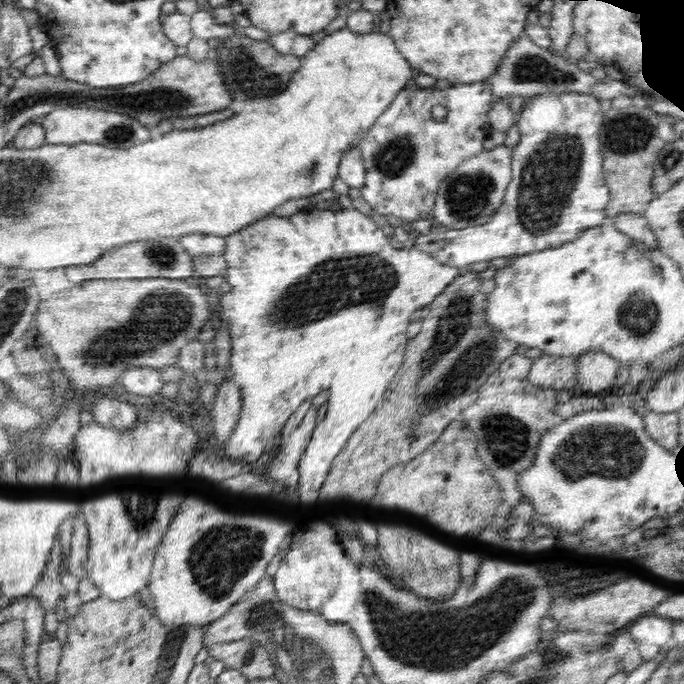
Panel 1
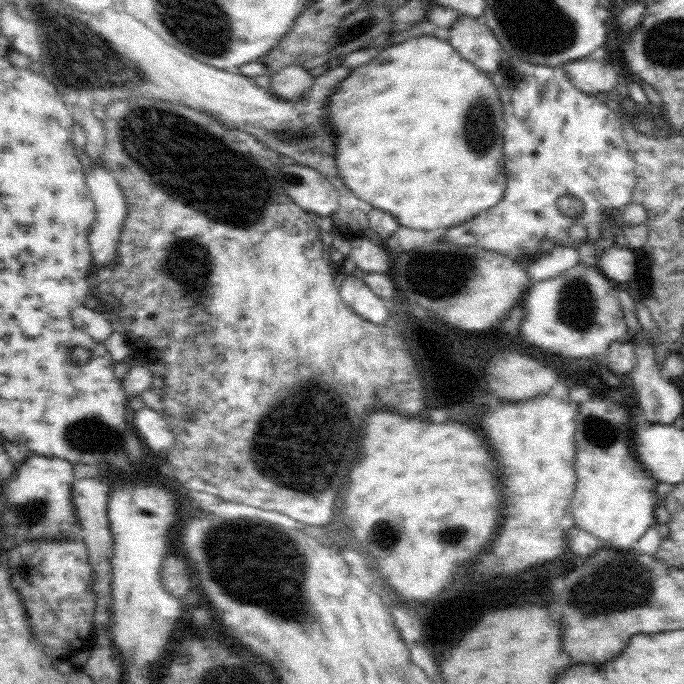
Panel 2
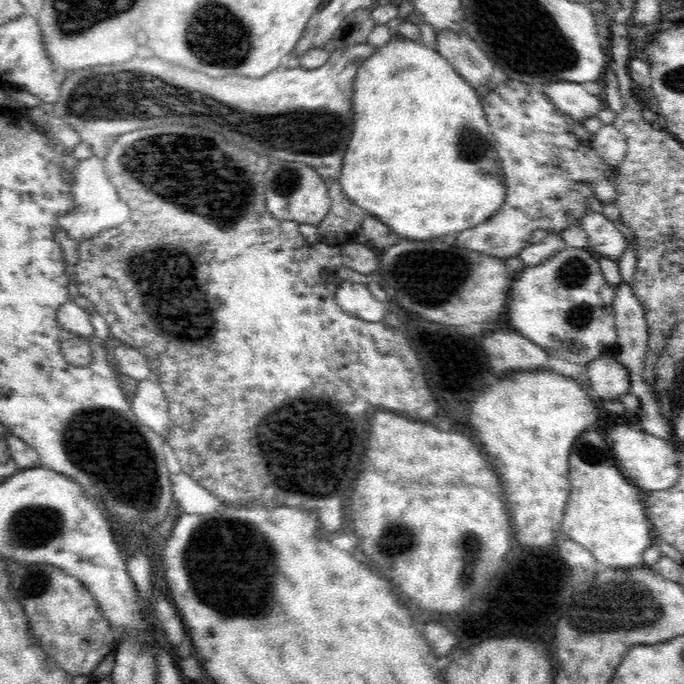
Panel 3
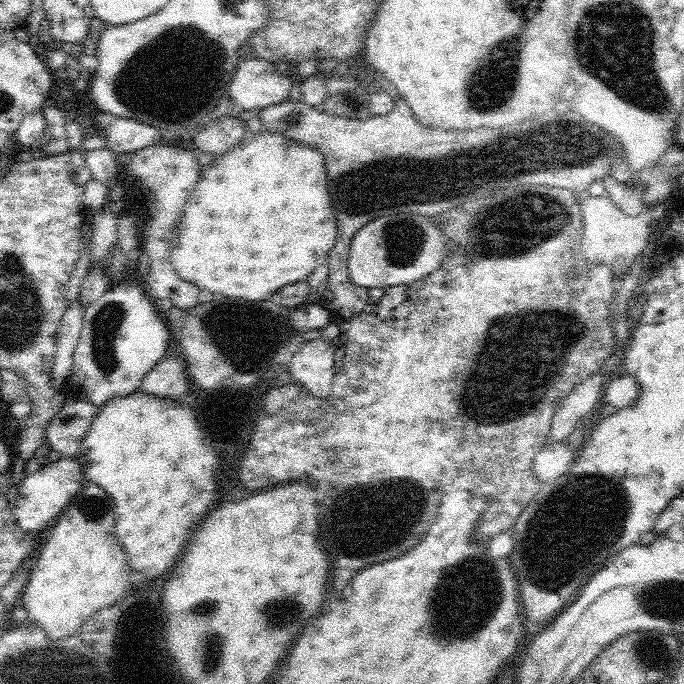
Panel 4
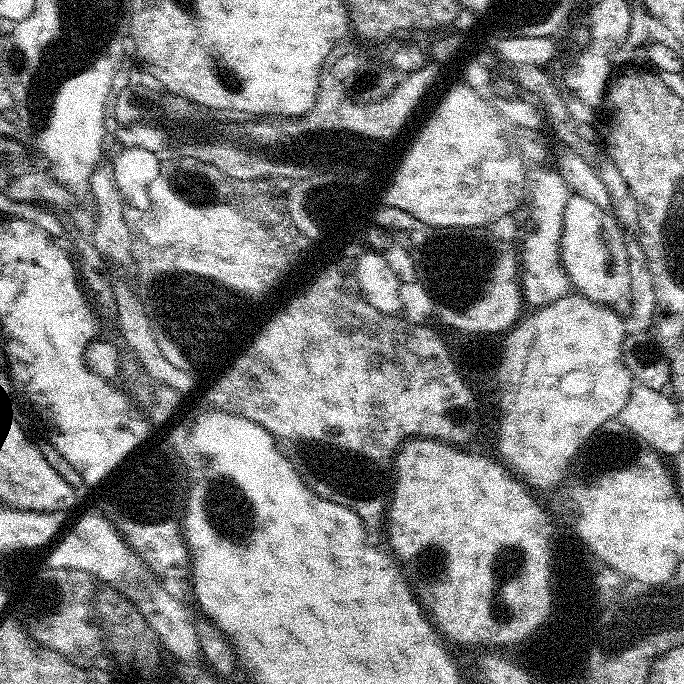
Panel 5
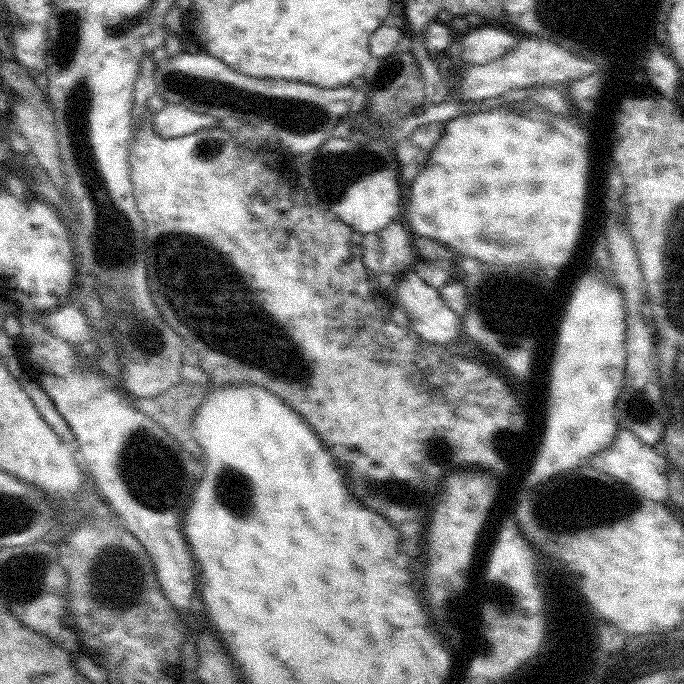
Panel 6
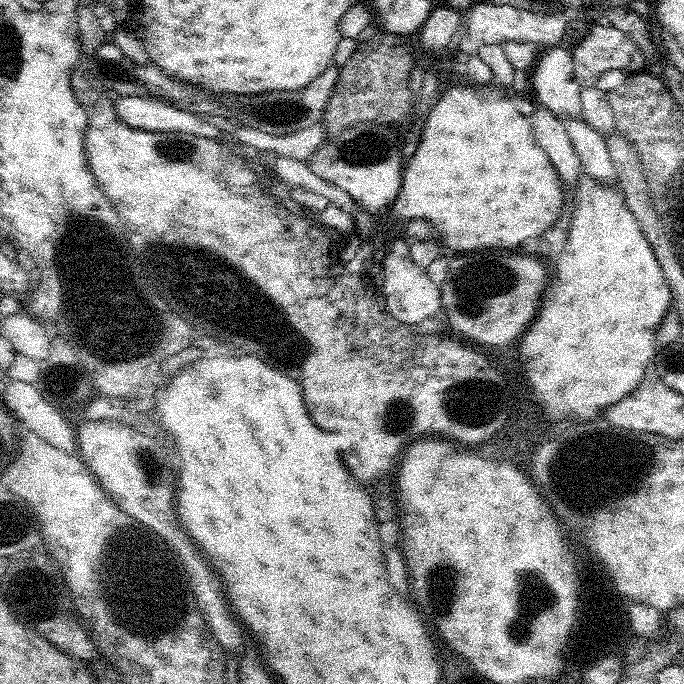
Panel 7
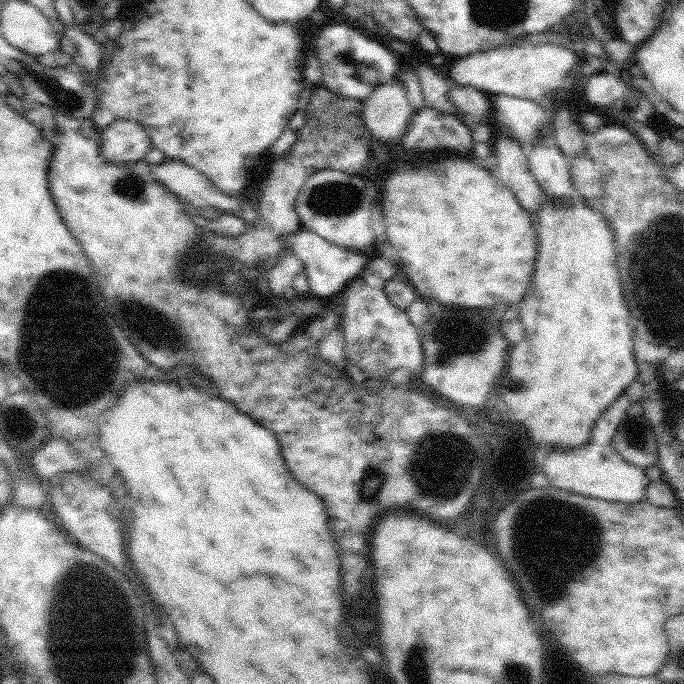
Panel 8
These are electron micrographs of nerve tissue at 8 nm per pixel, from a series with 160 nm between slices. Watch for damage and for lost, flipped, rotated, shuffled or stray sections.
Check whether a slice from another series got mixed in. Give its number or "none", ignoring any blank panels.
1

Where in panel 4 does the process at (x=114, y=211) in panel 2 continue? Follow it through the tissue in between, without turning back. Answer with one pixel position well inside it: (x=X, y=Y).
(x=610, y=238)

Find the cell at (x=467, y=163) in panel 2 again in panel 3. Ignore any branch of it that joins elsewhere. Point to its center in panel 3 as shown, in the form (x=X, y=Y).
(x=417, y=141)

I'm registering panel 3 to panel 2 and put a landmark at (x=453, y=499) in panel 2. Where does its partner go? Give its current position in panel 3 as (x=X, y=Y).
(x=458, y=489)

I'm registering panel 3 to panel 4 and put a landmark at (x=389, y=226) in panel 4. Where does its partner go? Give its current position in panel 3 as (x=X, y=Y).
(x=298, y=175)

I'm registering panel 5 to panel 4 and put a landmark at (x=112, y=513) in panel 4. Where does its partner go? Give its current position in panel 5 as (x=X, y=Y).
(x=594, y=435)

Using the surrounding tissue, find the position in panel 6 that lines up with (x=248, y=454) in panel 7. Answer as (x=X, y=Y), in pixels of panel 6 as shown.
(x=266, y=482)

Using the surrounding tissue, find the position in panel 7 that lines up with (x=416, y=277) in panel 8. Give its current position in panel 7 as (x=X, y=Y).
(x=446, y=241)

